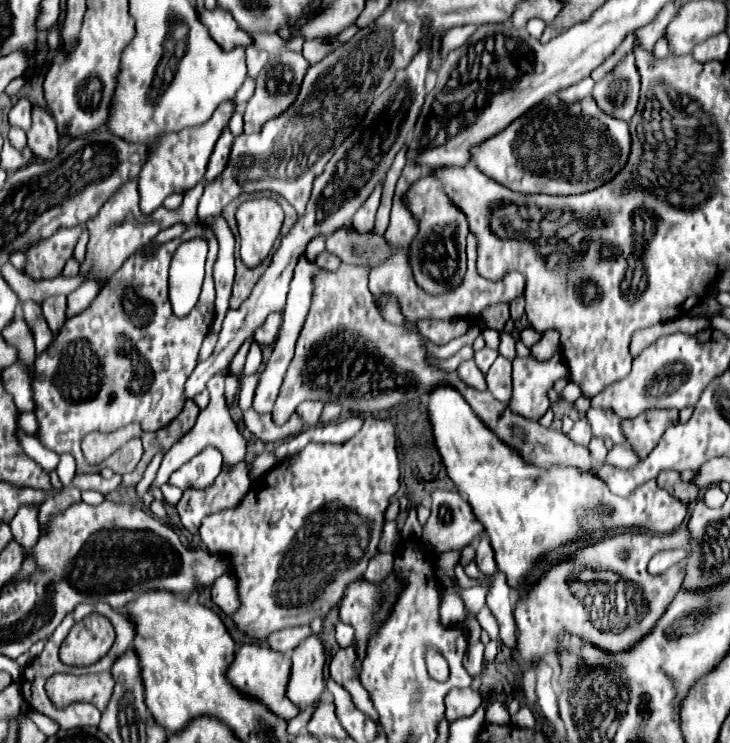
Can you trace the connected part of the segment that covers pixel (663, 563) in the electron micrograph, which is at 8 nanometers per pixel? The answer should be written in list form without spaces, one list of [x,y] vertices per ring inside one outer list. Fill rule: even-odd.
[[[675,549],[668,551],[678,551],[678,553],[672,553],[672,557],[670,557],[670,553],[658,553],[648,563],[647,569],[648,571],[650,571],[650,574],[662,574],[663,571],[666,571],[670,567],[680,563],[682,559],[686,559],[686,551],[683,549]]]

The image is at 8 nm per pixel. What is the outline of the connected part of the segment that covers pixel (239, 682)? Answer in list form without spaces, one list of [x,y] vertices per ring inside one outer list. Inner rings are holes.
[[[248,643],[242,645],[236,653],[234,663],[228,669],[228,677],[232,683],[236,683],[236,687],[240,691],[244,691],[246,695],[252,695],[256,699],[260,699],[262,703],[266,703],[276,715],[284,717],[284,719],[294,719],[300,709],[294,707],[294,703],[286,697],[286,687],[288,687],[288,675],[290,675],[290,657],[286,653],[280,651],[272,651],[266,645],[256,645],[256,643]]]

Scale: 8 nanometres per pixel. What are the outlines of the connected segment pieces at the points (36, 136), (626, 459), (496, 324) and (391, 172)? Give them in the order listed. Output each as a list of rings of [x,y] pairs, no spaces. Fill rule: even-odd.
[[[34,107],[32,111],[32,127],[26,133],[28,135],[28,147],[38,159],[54,159],[58,155],[60,135],[56,131],[56,123],[52,115],[42,111],[40,107]]]
[[[614,445],[610,449],[610,453],[606,455],[606,459],[604,459],[604,463],[620,467],[620,469],[630,469],[638,461],[640,461],[640,457],[630,447],[626,447],[626,445]]]
[[[506,303],[504,305],[492,305],[482,313],[484,327],[492,327],[492,329],[498,329],[498,331],[504,329],[504,323],[508,319],[510,319],[510,313],[508,313],[508,305]]]
[[[406,147],[396,155],[396,159],[394,159],[394,163],[392,163],[392,167],[387,171],[384,179],[381,202],[377,210],[373,228],[377,234],[383,235],[389,225],[396,179],[398,179],[400,171],[402,171],[402,165],[406,165]]]

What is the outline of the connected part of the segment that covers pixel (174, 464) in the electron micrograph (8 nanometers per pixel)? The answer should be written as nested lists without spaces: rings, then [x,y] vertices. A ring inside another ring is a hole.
[[[222,371],[222,373],[218,373],[216,377],[212,377],[208,381],[208,391],[210,391],[208,407],[204,411],[200,411],[196,425],[184,437],[180,437],[180,441],[176,441],[176,445],[170,447],[170,451],[166,453],[166,457],[164,457],[164,461],[162,461],[162,465],[160,465],[158,473],[156,473],[156,479],[152,483],[154,487],[160,487],[160,485],[168,483],[168,477],[178,467],[182,467],[186,461],[190,461],[194,455],[198,455],[208,445],[220,449],[220,453],[224,455],[224,465],[226,467],[232,467],[232,465],[244,461],[244,457],[246,457],[246,443],[248,441],[240,435],[240,431],[236,429],[236,425],[234,425],[234,421],[232,421],[232,417],[228,413],[228,405],[226,405],[226,397],[224,397],[224,379],[226,377],[224,377],[224,371]]]

